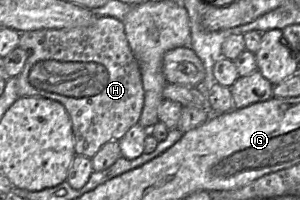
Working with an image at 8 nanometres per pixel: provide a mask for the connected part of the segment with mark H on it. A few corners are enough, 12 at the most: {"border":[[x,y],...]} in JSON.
{"border":[[123,22],[22,32],[18,98],[60,102],[76,155],[139,122]]}

